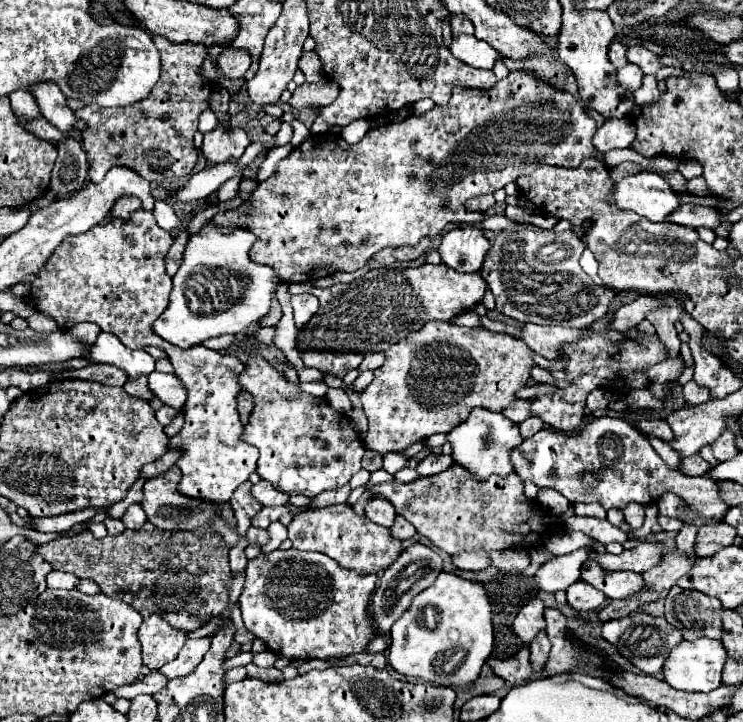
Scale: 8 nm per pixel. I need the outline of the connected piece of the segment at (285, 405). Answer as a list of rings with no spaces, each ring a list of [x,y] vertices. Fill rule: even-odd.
[[[258,354],[248,360],[240,384],[256,400],[242,440],[260,450],[256,472],[264,480],[272,482],[282,492],[312,498],[324,490],[342,488],[360,470],[366,448],[350,426],[350,420],[332,410],[326,398],[302,394],[298,384],[290,384]]]

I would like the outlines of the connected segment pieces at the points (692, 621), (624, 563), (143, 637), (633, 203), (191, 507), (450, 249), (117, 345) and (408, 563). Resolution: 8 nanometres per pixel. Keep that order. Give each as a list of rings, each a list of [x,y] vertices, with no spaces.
[[[674,586],[666,596],[666,620],[674,624],[686,640],[698,640],[704,636],[720,640],[722,614],[722,602],[698,590]]]
[[[638,544],[636,548],[624,550],[620,556],[612,556],[612,554],[598,554],[598,552],[590,552],[586,562],[582,564],[582,570],[594,560],[596,564],[600,564],[604,568],[604,572],[618,572],[618,570],[632,570],[632,572],[646,572],[650,570],[662,556],[662,550],[658,544]]]
[[[158,616],[144,618],[138,640],[142,644],[142,658],[144,666],[158,670],[166,662],[172,662],[186,642],[186,634],[172,628],[166,620]]]
[[[638,172],[616,182],[612,202],[622,210],[632,210],[652,222],[666,220],[678,206],[680,196],[668,180],[656,172]]]
[[[172,466],[166,474],[160,474],[156,478],[146,480],[142,508],[148,516],[148,522],[152,522],[156,528],[162,528],[162,530],[196,530],[202,526],[210,526],[222,536],[222,542],[226,542],[228,546],[236,546],[242,540],[242,536],[238,534],[236,526],[230,526],[224,520],[224,516],[222,516],[224,504],[184,496],[178,492],[178,482],[180,482],[180,470],[176,466]]]
[[[476,226],[454,228],[444,234],[438,252],[442,262],[456,272],[478,272],[490,244]]]
[[[102,332],[90,350],[86,350],[84,358],[96,364],[112,364],[126,370],[130,378],[148,376],[154,372],[154,358],[146,350],[130,350],[110,332]]]
[[[416,542],[416,544],[408,546],[390,568],[386,568],[376,592],[372,594],[372,604],[370,604],[370,616],[374,620],[374,628],[380,634],[388,634],[392,624],[410,608],[412,598],[416,594],[420,594],[424,588],[434,584],[436,576],[442,572],[442,564],[444,564],[444,560],[438,552],[434,552],[430,546],[426,546],[422,542]]]

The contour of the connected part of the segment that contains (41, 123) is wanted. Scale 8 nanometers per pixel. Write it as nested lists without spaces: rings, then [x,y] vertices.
[[[44,118],[42,120],[36,120],[36,122],[30,122],[28,126],[24,126],[28,132],[32,132],[34,136],[42,138],[42,140],[48,140],[48,142],[58,142],[62,140],[62,132],[58,132],[58,128],[54,128],[52,124],[48,124]]]

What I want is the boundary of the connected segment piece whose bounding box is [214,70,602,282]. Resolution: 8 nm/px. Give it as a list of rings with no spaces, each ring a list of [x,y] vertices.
[[[512,70],[506,78],[498,80],[488,90],[458,86],[458,88],[454,88],[452,98],[446,108],[434,106],[432,110],[428,110],[422,116],[410,114],[402,122],[392,122],[392,124],[374,128],[358,144],[348,144],[340,134],[334,134],[334,132],[312,134],[306,142],[296,146],[286,160],[282,160],[278,164],[274,176],[270,176],[264,182],[258,182],[252,196],[248,200],[244,200],[244,204],[238,210],[226,212],[226,214],[216,214],[214,222],[220,224],[222,228],[238,228],[238,226],[250,228],[250,232],[254,232],[258,236],[258,240],[254,242],[254,246],[250,250],[250,258],[256,262],[264,262],[264,264],[278,268],[278,276],[282,276],[282,282],[310,282],[310,280],[316,280],[322,276],[330,276],[334,272],[354,272],[354,270],[364,268],[366,260],[382,248],[388,248],[388,246],[394,248],[394,246],[404,246],[404,244],[412,246],[412,244],[418,244],[424,236],[428,236],[428,238],[438,236],[448,226],[448,222],[464,222],[464,202],[472,196],[492,194],[494,190],[504,188],[508,182],[514,182],[518,176],[532,174],[536,168],[546,166],[546,164],[576,168],[586,158],[602,156],[598,152],[598,148],[592,144],[594,134],[596,134],[596,120],[588,114],[586,106],[582,106],[580,100],[576,100],[570,92],[556,88],[552,84],[546,84],[542,78],[538,78],[530,70]]]

